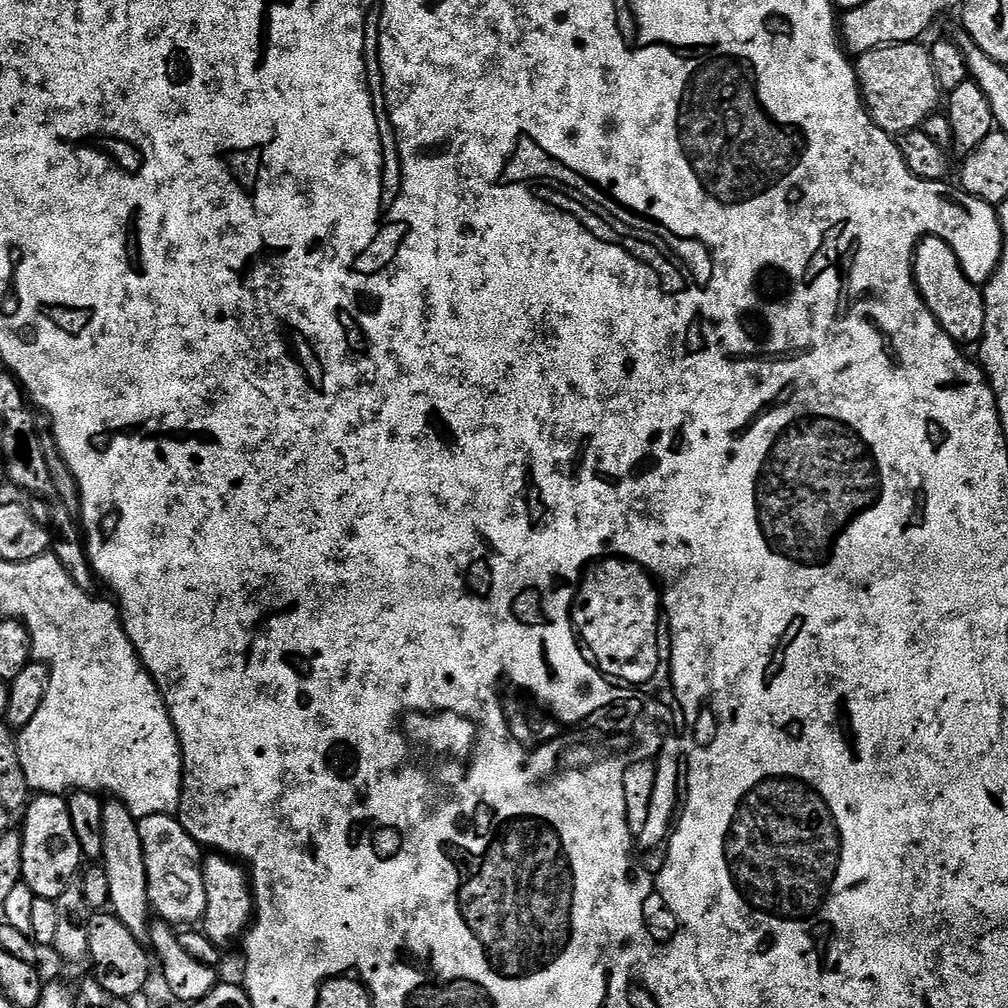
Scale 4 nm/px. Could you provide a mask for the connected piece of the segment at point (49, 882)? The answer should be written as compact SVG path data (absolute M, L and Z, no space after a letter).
M60 794L33 795L26 805L24 814L20 875L23 883L30 886L35 896L56 900L74 883L82 868L80 847L74 834L74 822L70 822L67 799Z

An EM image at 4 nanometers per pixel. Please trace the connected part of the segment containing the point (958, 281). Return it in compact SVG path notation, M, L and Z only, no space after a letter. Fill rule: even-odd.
M926 236L916 245L916 255L912 258L912 276L916 280L916 289L919 290L925 306L930 310L930 314L942 326L942 330L952 340L961 346L979 345L984 336L986 326L986 310L984 309L984 293L979 287L975 288L970 281L964 277L964 268L960 265L960 260L956 257L957 249L953 245L946 243L937 236Z

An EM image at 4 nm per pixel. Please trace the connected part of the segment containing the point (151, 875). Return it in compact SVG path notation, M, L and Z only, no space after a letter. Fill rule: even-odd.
M154 814L139 817L142 850L146 858L146 878L148 893L152 903L152 911L159 919L168 921L173 926L196 926L201 923L206 914L206 882L204 881L204 860L201 845L182 827L175 815Z

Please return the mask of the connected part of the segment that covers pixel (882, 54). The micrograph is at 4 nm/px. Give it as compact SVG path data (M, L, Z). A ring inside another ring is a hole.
M920 42L891 44L870 50L854 60L860 99L873 122L893 138L927 125L928 115L942 104L942 93L934 78L934 66L930 66L928 48L922 45Z

